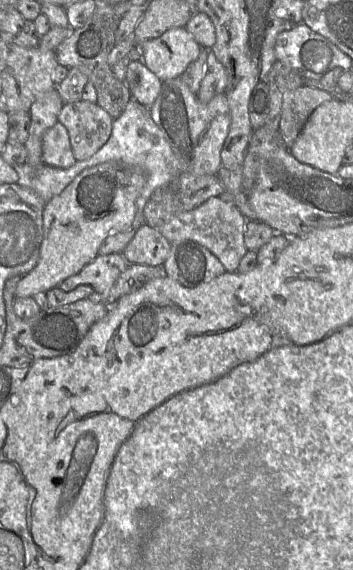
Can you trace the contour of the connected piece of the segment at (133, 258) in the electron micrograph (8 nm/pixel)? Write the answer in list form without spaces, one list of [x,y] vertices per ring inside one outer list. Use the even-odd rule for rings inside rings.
[[[143,223],[122,254],[130,264],[163,266],[170,249],[171,243],[158,229]]]

